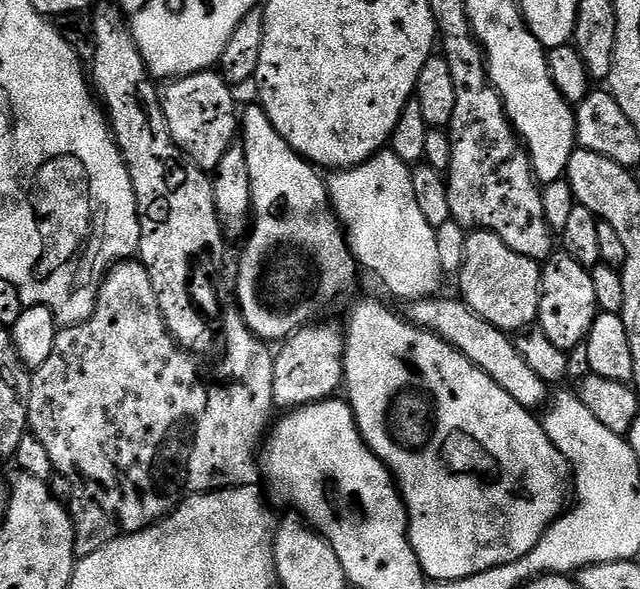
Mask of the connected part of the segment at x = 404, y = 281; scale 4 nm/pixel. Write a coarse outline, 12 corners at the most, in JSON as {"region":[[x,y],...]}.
{"region":[[390,151],[326,178],[347,245],[395,297],[433,297],[437,230]]}

